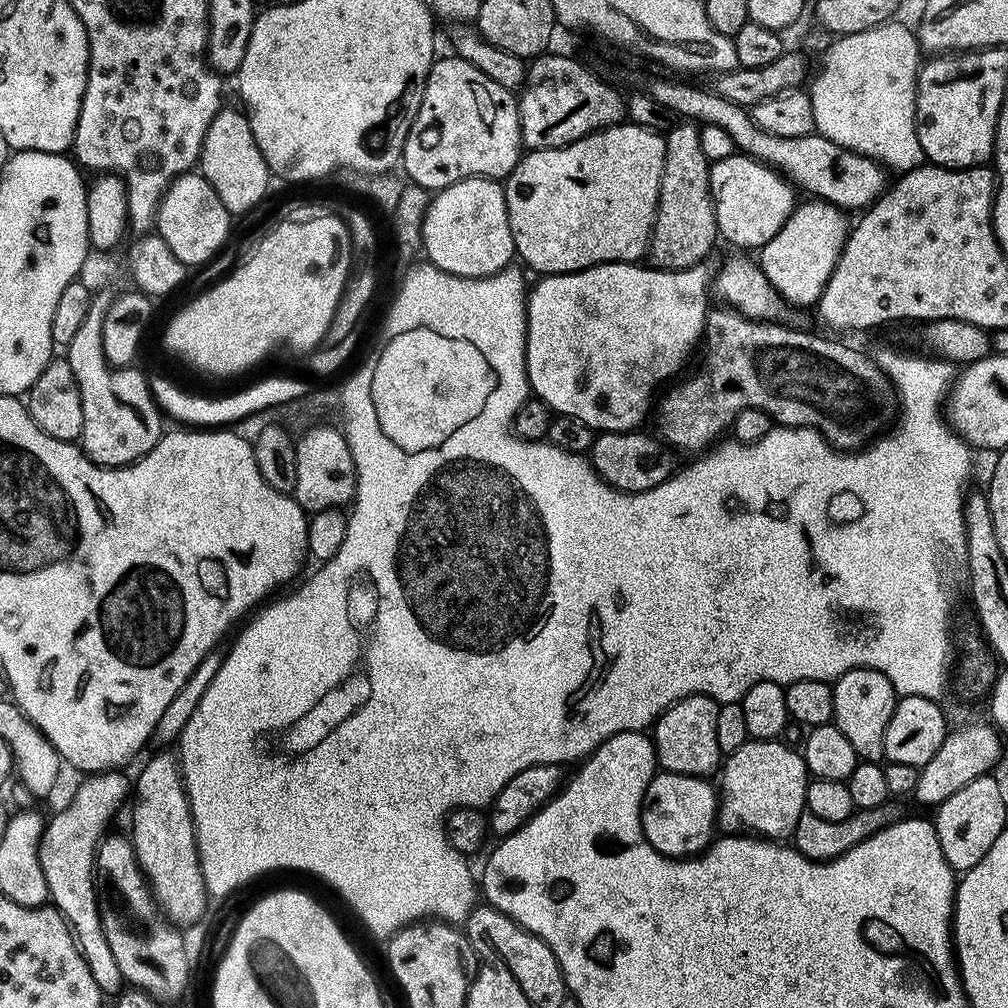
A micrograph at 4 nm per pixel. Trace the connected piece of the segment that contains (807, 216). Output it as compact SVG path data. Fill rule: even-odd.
M819 198L805 201L805 204L804 201L797 203L792 217L784 223L782 230L774 234L774 238L770 238L770 242L766 242L758 252L758 265L766 278L792 306L815 305L819 301L850 231L850 220L835 204Z

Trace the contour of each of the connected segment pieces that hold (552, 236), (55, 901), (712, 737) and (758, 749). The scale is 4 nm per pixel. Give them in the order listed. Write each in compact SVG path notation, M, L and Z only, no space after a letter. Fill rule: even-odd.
M621 122L612 125L611 128L601 128L598 132L591 132L588 136L583 136L581 140L575 140L573 144L567 144L561 148L537 148L529 151L527 154L521 155L520 160L514 166L514 170L503 181L504 197L506 198L506 214L510 222L510 234L514 238L514 246L516 247L516 256L524 259L534 271L540 272L536 274L559 274L561 272L580 272L583 268L592 268L595 264L610 264L613 262L636 262L643 257L648 251L648 242L652 239L652 227L656 225L656 203L658 202L658 194L660 193L660 179L662 178L662 166L664 165L664 136L661 133L653 132L651 128L643 128L631 122Z
M113 770L81 779L84 781L77 786L72 801L53 820L47 821L44 837L40 840L40 865L42 874L46 874L51 903L60 909L61 916L72 925L72 935L76 937L90 972L94 974L94 980L104 994L119 993L126 981L103 932L94 869L97 867L97 849L106 832L104 827L108 819L119 810L124 795L130 792L130 780L124 774L123 771Z
M687 696L672 704L656 719L650 735L656 746L657 765L665 772L677 772L683 776L711 777L711 772L721 767L722 753L718 746L717 723L720 705L711 696Z
M749 739L742 746L738 746L738 750L727 753L726 759L722 764L722 773L724 777L718 783L718 824L728 830L735 820L740 820L741 829L747 830L749 833L755 834L761 838L767 838L777 842L783 841L785 838L791 837L798 825L798 818L804 811L804 803L806 802L806 790L808 789L808 781L810 773L803 755L799 751L796 752L786 745L780 744L779 739L775 740L753 740Z

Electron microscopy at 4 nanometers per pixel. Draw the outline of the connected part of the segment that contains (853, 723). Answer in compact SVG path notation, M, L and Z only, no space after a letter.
M855 668L834 681L832 693L832 719L836 728L842 730L842 734L846 734L850 746L854 746L857 757L864 762L883 761L886 726L890 726L890 714L894 714L894 706L898 699L890 678L873 668Z

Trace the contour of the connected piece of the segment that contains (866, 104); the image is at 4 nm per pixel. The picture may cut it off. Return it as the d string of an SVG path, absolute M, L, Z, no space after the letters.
M891 20L870 30L837 37L832 47L823 55L822 68L818 76L813 77L812 88L809 87L808 93L811 98L811 123L815 126L813 129L817 135L903 174L919 168L925 163L926 157L918 140L916 126L919 41L911 27L898 21Z

